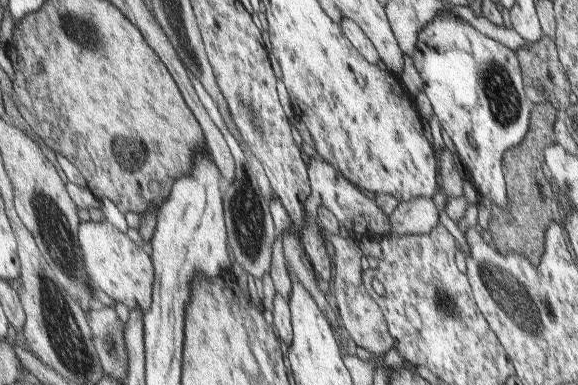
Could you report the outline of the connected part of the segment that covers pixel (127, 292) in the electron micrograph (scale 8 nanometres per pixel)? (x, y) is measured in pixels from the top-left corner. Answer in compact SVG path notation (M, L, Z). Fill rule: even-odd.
M110 221L82 222L79 240L83 247L84 265L92 279L93 287L102 290L116 303L123 303L131 310L150 311L153 302L155 265L143 246L132 241L126 233L116 229Z

